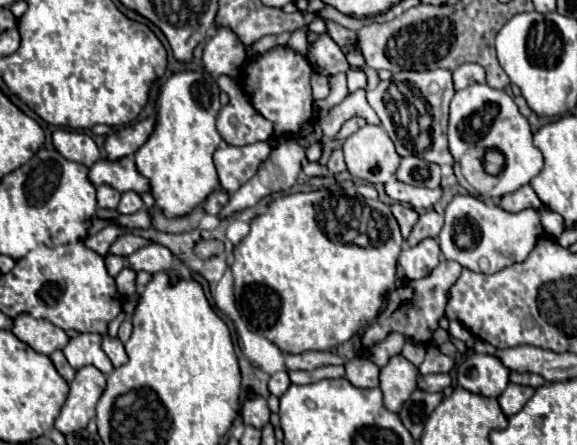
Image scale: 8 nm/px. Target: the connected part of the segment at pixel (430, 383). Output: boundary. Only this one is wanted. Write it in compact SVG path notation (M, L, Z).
M438 373L438 375L420 375L418 377L418 389L420 391L442 391L444 387L450 385L450 377L446 373Z

